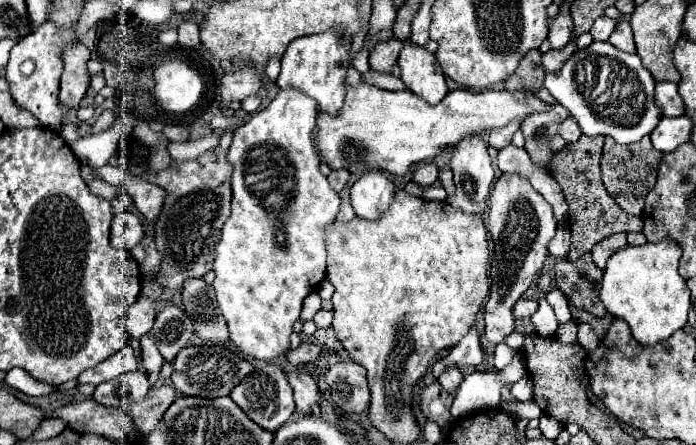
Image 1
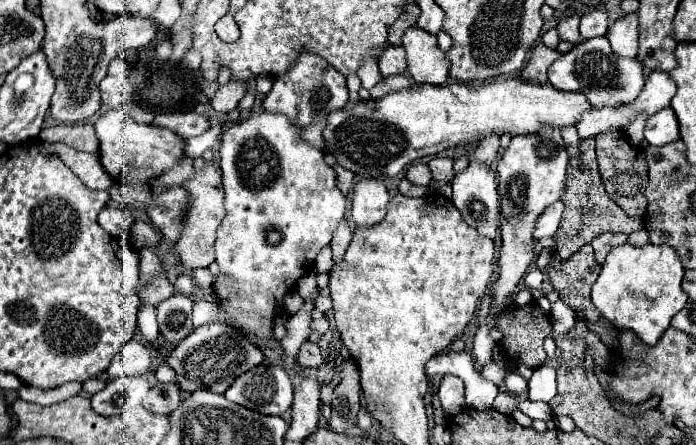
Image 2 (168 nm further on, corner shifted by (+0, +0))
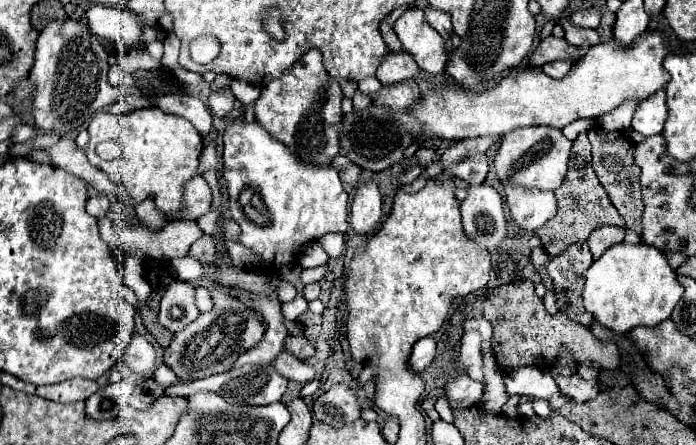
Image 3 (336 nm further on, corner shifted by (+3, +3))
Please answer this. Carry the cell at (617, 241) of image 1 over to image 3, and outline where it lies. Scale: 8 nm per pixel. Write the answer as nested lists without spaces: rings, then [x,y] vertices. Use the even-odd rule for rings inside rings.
[[[600,226],[590,234],[590,238],[586,242],[592,250],[592,256],[600,258],[606,252],[606,248],[610,248],[612,244],[622,242],[624,234],[626,234],[626,230],[620,228],[620,226]]]

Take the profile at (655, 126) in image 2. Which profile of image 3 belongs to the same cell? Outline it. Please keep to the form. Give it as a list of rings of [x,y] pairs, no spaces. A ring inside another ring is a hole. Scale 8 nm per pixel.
[[[660,90],[660,92],[656,92],[656,96],[638,104],[638,108],[634,112],[634,118],[632,118],[632,128],[636,132],[640,132],[642,136],[660,134],[666,118],[668,118],[666,92]]]

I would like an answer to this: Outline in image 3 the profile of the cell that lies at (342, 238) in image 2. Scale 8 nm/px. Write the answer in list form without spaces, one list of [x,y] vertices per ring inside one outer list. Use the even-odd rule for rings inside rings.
[[[286,350],[276,358],[274,368],[278,370],[278,374],[282,374],[288,380],[296,380],[300,384],[306,384],[310,380],[315,379],[315,370],[305,361],[294,358],[292,354],[288,354]],[[310,368],[310,370],[308,370]]]

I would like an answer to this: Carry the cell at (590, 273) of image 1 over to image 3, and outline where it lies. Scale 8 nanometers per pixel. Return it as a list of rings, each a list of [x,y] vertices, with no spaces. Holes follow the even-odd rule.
[[[586,242],[572,244],[558,256],[554,256],[548,264],[548,276],[552,278],[554,292],[556,292],[556,306],[560,312],[568,314],[570,320],[590,326],[592,316],[584,310],[582,304],[582,288],[584,288],[584,274],[594,262],[590,248]]]

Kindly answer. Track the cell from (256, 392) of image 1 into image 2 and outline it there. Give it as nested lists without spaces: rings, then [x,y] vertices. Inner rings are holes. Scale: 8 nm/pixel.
[[[257,365],[237,377],[225,397],[263,415],[283,415],[293,403],[293,385],[279,365]]]

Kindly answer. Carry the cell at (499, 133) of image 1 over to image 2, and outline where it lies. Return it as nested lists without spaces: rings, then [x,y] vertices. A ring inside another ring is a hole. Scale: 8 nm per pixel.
[[[497,135],[487,137],[479,143],[479,147],[471,153],[471,161],[483,161],[487,165],[491,165],[491,161],[497,157],[497,149],[501,147],[501,141]]]

